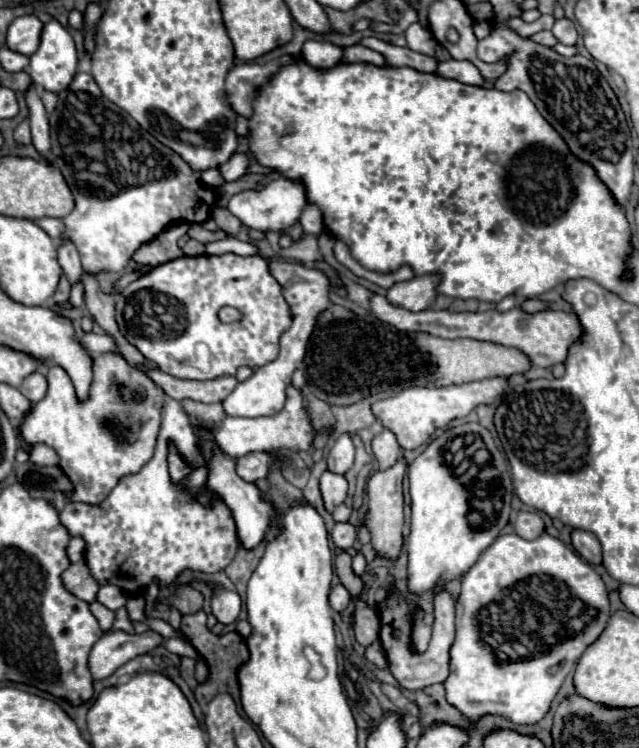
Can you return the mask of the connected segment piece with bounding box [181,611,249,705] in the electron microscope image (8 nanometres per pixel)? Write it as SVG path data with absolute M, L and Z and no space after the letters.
M205 611L183 615L183 619L181 619L181 633L191 639L191 645L197 649L197 653L201 653L205 657L205 663L209 665L209 677L207 677L207 681L195 689L195 699L199 701L199 705L207 705L217 693L229 693L229 695L233 695L233 699L239 705L237 671L249 659L249 651L247 651L245 639L239 633L235 633L235 631L223 633L223 635L213 635L207 629L207 615L205 615Z

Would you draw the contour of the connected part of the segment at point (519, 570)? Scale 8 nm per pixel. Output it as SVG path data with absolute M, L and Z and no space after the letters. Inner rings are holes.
M515 533L499 535L461 579L461 593L455 605L455 641L449 651L449 677L443 683L445 699L473 723L483 715L499 715L515 725L535 725L545 717L563 679L575 669L583 651L603 633L607 621L609 599L605 583L563 541L547 533L533 541L525 541Z

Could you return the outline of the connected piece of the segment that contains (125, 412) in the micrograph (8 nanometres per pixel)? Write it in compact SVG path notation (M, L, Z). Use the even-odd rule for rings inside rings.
M101 353L91 359L91 369L93 369L93 383L89 389L89 397L85 401L77 399L75 387L65 373L63 367L51 363L47 371L47 395L35 403L29 413L23 419L21 425L21 437L29 445L45 443L53 447L59 455L59 467L65 471L65 475L73 483L73 493L71 497L81 503L101 503L109 491L119 483L123 475L139 471L147 459L151 459L155 451L155 439L159 433L161 425L161 415L163 415L163 405L165 405L165 393L159 385L155 385L145 371L131 367L119 353Z

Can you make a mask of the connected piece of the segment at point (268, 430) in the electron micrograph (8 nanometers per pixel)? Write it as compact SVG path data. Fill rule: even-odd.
M287 385L287 401L285 407L269 417L255 417L255 419L245 419L245 417L225 417L219 421L213 429L213 439L215 445L227 455L227 457L239 457L247 455L253 451L269 451L269 449L295 449L295 451L307 451L313 443L313 429L311 421L307 417L307 411L303 407L303 397L301 393L293 387Z

